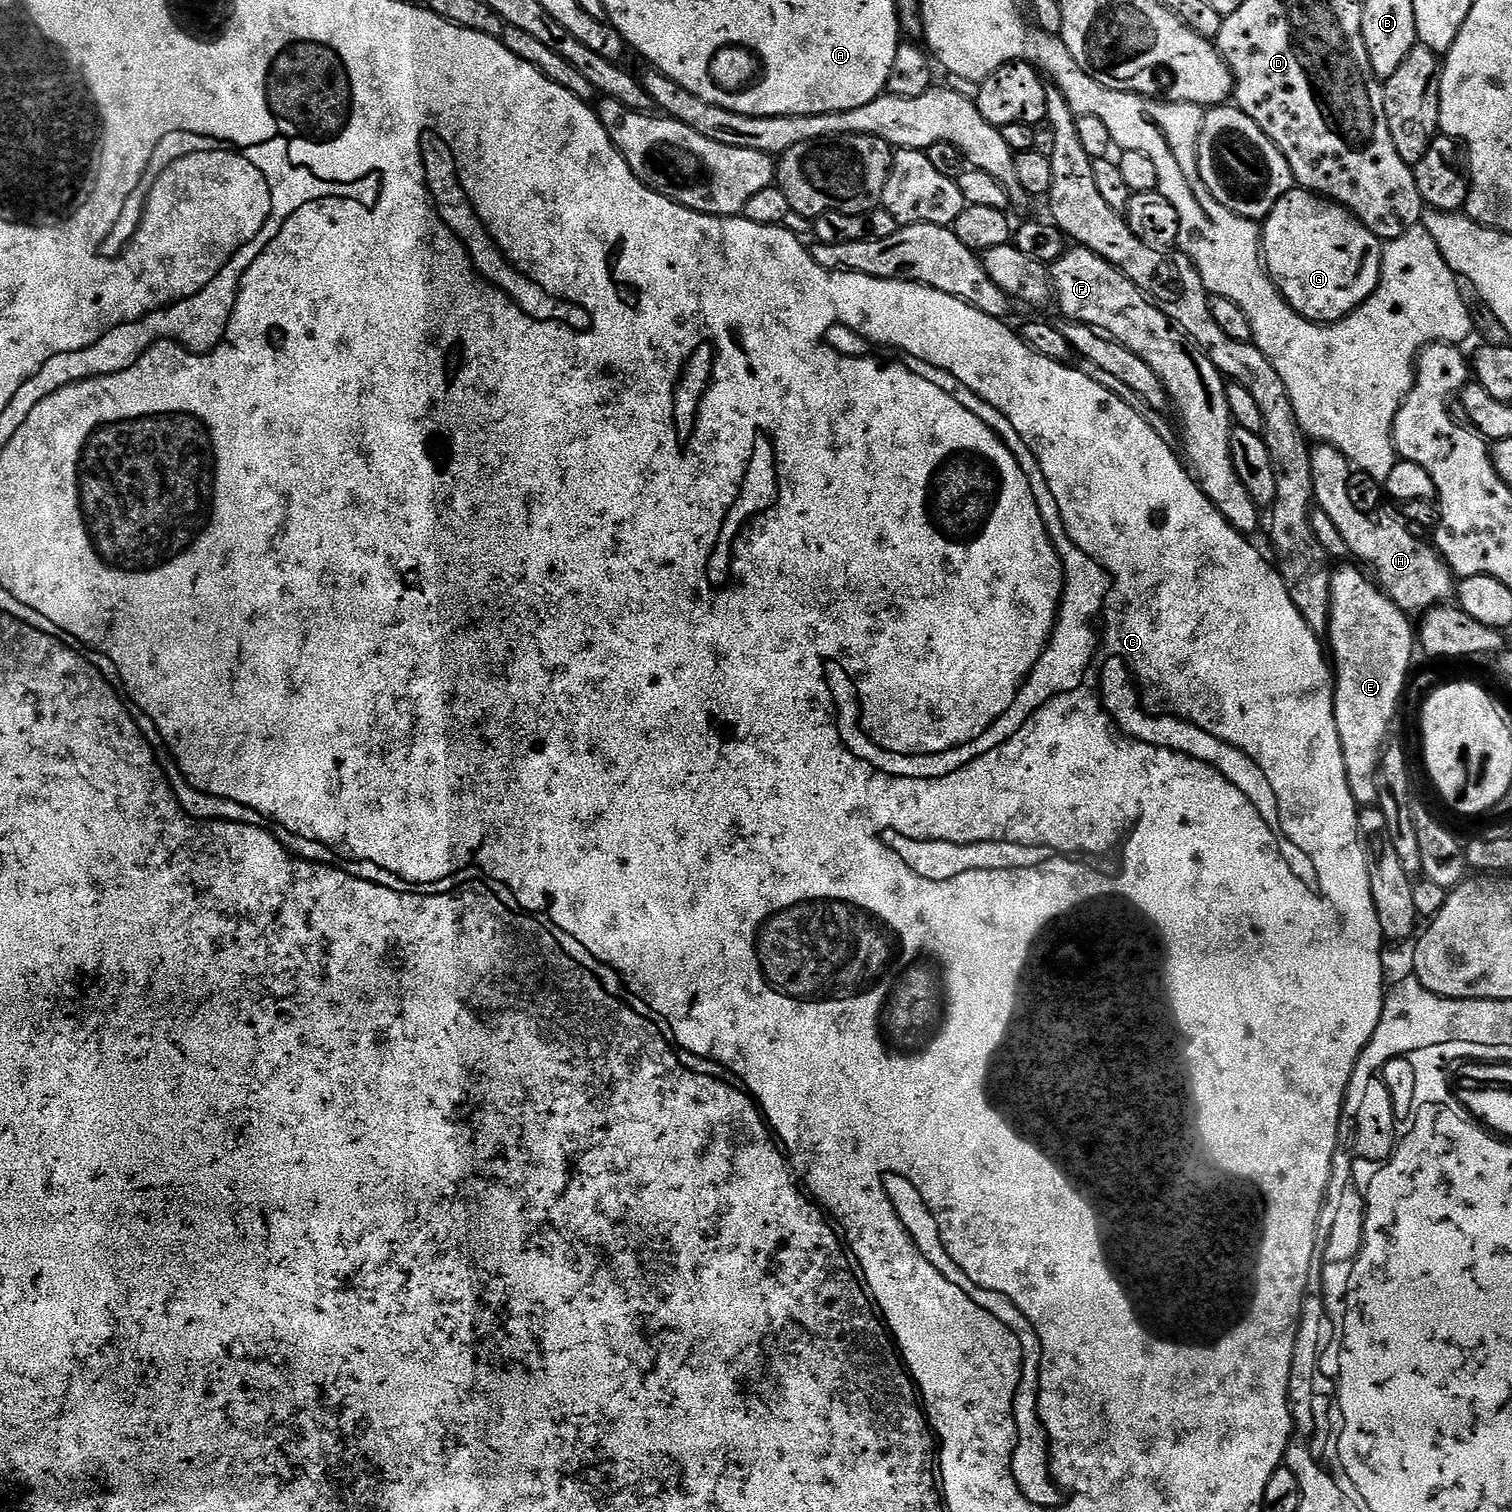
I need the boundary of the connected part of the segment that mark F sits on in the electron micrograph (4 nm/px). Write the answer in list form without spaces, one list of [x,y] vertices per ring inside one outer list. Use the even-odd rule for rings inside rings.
[[[1079,246],[1069,247],[1052,263],[1050,271],[1054,304],[1055,307],[1060,307],[1065,321],[1088,324],[1096,331],[1103,332],[1105,336],[1126,346],[1126,350],[1134,350],[1134,354],[1138,354],[1138,358],[1142,358],[1142,362],[1146,362],[1146,366],[1150,366],[1150,370],[1154,370],[1154,374],[1162,378],[1162,386],[1168,392],[1171,407],[1174,412],[1176,408],[1177,414],[1180,415],[1178,436],[1182,444],[1184,440],[1182,456],[1190,465],[1191,471],[1195,473],[1195,483],[1199,484],[1210,503],[1231,522],[1233,528],[1245,534],[1252,534],[1252,531],[1260,524],[1261,509],[1250,498],[1246,486],[1242,486],[1232,465],[1230,434],[1234,421],[1230,414],[1230,406],[1226,402],[1225,377],[1221,376],[1214,362],[1210,362],[1210,358],[1206,358],[1204,352],[1193,351],[1186,343],[1180,329],[1175,327],[1172,321],[1166,318],[1166,314],[1162,314],[1162,310],[1158,310],[1144,293],[1138,291],[1134,282],[1130,282],[1130,278],[1123,276],[1110,262],[1106,262],[1090,249]]]

